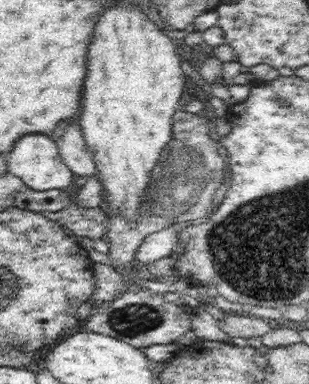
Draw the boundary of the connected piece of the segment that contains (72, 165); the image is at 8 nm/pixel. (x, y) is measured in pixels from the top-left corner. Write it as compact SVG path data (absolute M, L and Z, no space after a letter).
M78 124L68 126L62 138L56 138L60 156L64 164L78 176L92 176L96 173L96 163L92 151L88 149Z

